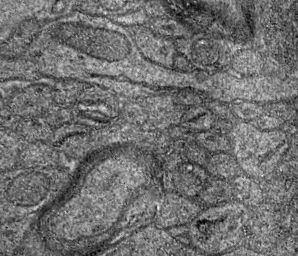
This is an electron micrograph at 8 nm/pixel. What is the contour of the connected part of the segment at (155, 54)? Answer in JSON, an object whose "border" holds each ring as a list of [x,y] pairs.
{"border":[[[147,25],[130,29],[138,49],[146,59],[166,68],[173,68],[177,54],[173,39],[155,34]]]}

